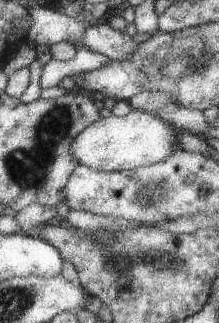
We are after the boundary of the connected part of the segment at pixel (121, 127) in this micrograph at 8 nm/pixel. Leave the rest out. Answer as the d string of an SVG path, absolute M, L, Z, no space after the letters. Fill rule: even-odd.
M132 109L127 115L99 118L75 135L69 145L69 153L77 165L112 172L135 169L163 161L177 150L177 130L169 122L156 115Z

